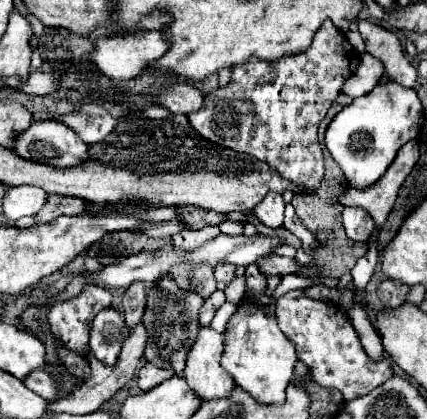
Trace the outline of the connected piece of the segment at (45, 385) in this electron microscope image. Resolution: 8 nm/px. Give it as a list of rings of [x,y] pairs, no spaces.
[[[34,369],[34,371],[30,371],[30,373],[22,379],[22,383],[24,383],[30,391],[34,391],[36,395],[40,395],[40,397],[46,399],[46,401],[58,399],[58,383],[56,383],[44,369]]]

